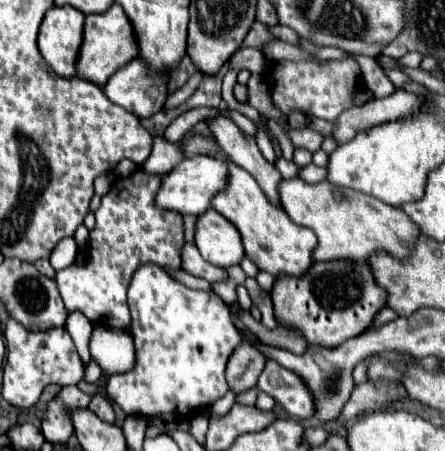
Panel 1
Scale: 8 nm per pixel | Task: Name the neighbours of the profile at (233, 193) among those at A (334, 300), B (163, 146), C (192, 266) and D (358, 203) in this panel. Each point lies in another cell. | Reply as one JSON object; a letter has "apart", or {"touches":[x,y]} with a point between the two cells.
{"A":{"touches":[295,275]},"B":{"touches":[181,150]},"C":"apart","D":{"touches":[303,226]}}

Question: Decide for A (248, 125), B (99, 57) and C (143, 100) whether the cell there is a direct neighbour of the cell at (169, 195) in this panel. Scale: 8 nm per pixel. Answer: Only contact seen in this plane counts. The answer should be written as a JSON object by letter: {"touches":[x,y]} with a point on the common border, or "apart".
{"A":"apart","B":"apart","C":"apart"}

